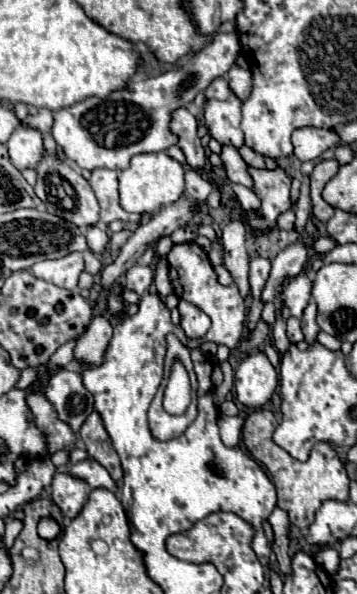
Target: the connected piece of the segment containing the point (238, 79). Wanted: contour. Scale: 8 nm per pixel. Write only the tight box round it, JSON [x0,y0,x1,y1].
[227,63,251,101]

